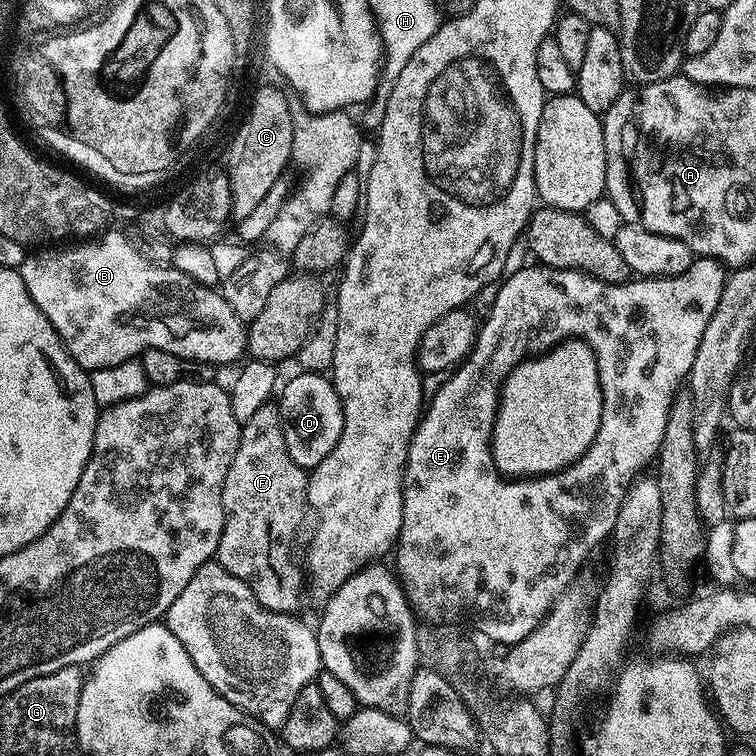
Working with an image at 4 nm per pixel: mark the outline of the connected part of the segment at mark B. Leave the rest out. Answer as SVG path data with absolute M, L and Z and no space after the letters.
M105 230L95 238L85 239L83 242L76 242L73 248L64 248L68 246L44 246L39 250L32 250L25 255L19 274L22 282L26 282L26 290L30 294L30 298L34 298L34 302L38 306L38 310L42 310L42 314L46 314L46 318L54 326L54 330L60 336L64 348L68 354L75 358L80 367L85 370L93 370L98 368L117 367L120 363L126 363L128 360L134 360L139 357L141 352L148 348L157 348L158 350L166 350L170 354L178 354L187 360L197 360L203 364L215 364L223 366L223 364L232 364L241 355L245 355L248 347L248 333L246 331L245 321L240 320L234 314L234 310L230 310L230 306L224 301L223 295L216 288L208 288L205 284L195 284L190 277L182 274L176 268L167 264L156 264L150 261L143 253L132 245L124 236L123 231Z

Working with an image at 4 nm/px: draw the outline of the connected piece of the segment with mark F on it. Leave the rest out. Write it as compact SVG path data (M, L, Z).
M269 402L258 406L257 412L241 427L234 462L230 462L230 470L226 470L226 482L222 486L224 525L214 560L230 574L246 574L246 570L230 569L246 560L248 522L260 522L262 516L262 522L268 522L266 558L276 578L242 578L242 582L246 582L260 604L272 612L292 614L300 604L300 572L292 561L291 546L296 529L304 520L304 512L306 516L309 511L308 478L309 473L298 466L298 462L290 458L290 450L286 450L279 403Z

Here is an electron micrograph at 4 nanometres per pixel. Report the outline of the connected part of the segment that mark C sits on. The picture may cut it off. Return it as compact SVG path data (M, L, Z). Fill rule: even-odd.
M264 89L258 95L256 105L253 105L253 117L249 117L248 125L245 125L238 142L238 146L242 144L246 148L238 158L236 166L230 171L233 221L247 218L262 203L262 198L266 198L270 186L274 186L274 182L278 182L285 175L284 166L288 166L291 159L288 155L290 135L288 109L285 107L283 96L272 89Z

